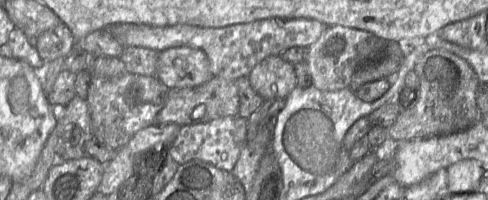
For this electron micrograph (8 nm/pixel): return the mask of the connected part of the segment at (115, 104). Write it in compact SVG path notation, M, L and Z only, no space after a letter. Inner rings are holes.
M127 73L116 78L102 78L91 74L86 101L89 106L93 135L117 152L127 145L140 130L156 123L168 89L156 76Z

